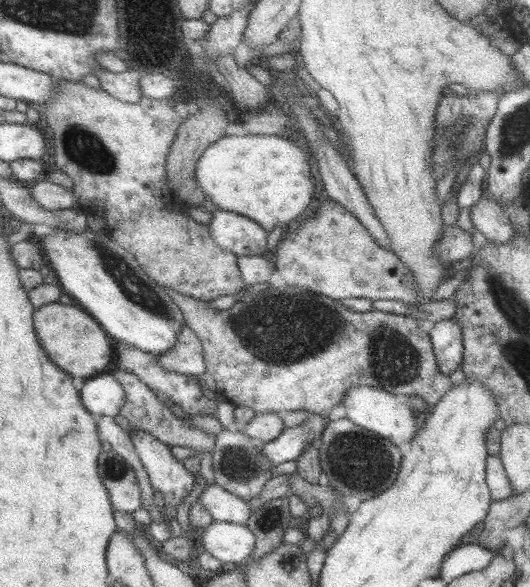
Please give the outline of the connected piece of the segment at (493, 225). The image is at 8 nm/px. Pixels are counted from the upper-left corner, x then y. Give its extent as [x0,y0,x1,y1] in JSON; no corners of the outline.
[469,198,514,244]

